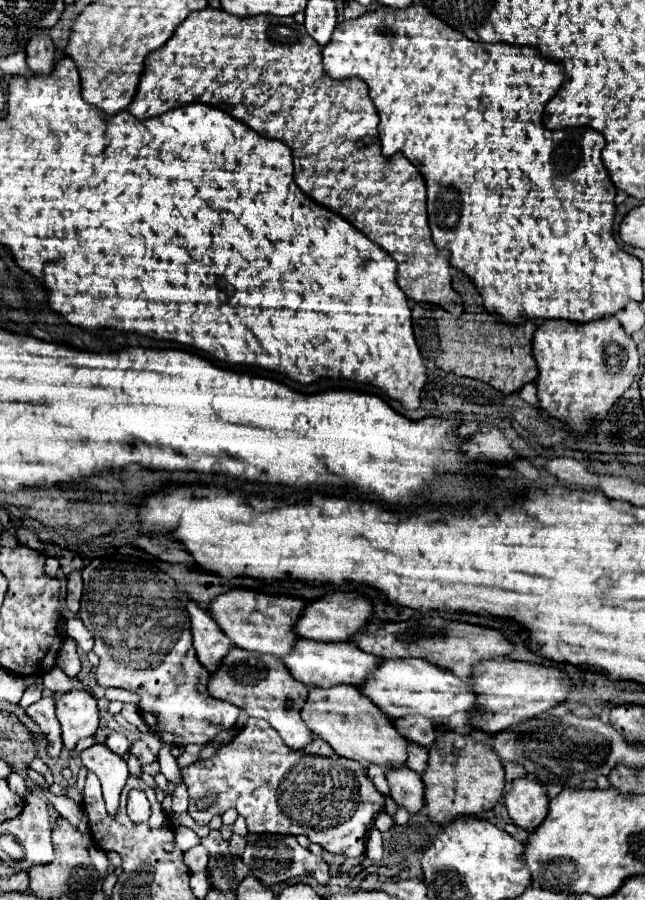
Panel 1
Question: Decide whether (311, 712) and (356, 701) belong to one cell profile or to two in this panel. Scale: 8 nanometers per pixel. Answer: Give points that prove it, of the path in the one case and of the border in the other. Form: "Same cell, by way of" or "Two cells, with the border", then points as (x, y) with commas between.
Same cell, by way of (355, 700)

